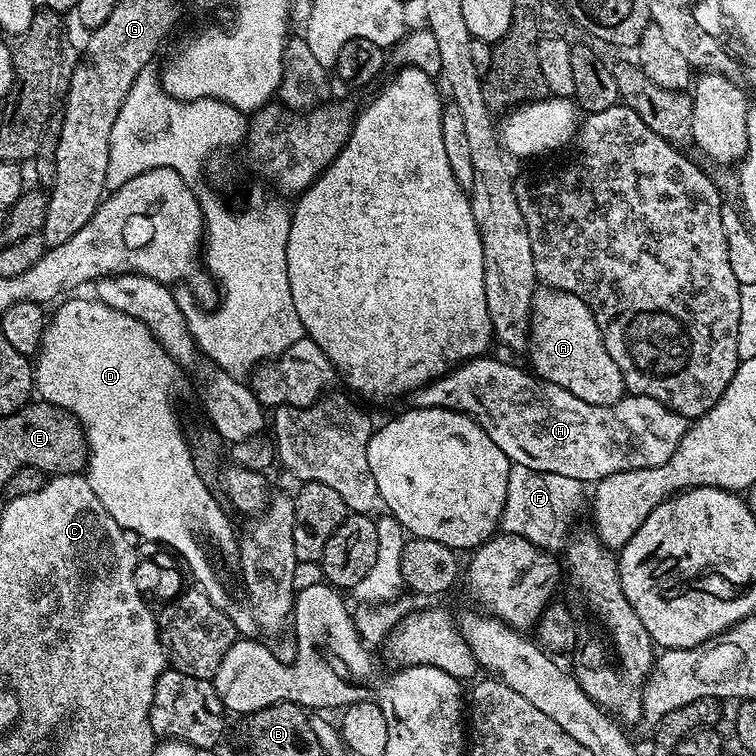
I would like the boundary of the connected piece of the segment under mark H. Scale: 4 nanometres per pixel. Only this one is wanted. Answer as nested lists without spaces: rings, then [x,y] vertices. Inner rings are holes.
[[[488,359],[469,360],[437,380],[415,388],[408,393],[407,403],[414,408],[445,408],[462,412],[480,423],[482,430],[490,434],[490,442],[494,442],[494,446],[498,446],[498,450],[502,450],[502,454],[506,454],[513,464],[528,466],[534,471],[562,474],[583,482],[595,482],[624,470],[662,466],[672,457],[690,426],[685,417],[671,412],[665,404],[654,398],[628,394],[617,404],[594,406],[590,402],[582,402],[582,398],[574,398],[574,394],[570,394],[570,390],[562,390],[562,386],[541,380],[531,371],[523,372],[512,364]]]

